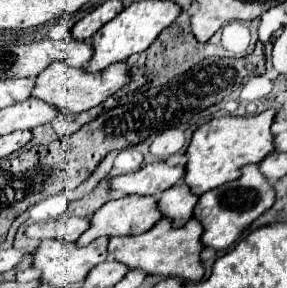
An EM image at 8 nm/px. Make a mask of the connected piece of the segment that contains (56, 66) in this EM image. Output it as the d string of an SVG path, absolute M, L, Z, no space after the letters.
M52 62L48 68L44 68L36 76L32 98L38 98L38 100L50 104L52 108L72 116L72 114L78 114L78 112L84 112L84 110L90 110L90 108L102 104L108 96L112 96L126 82L130 82L130 74L126 72L124 62L122 64L112 64L110 68L100 70L100 72L86 72L82 68L64 66L64 62Z

